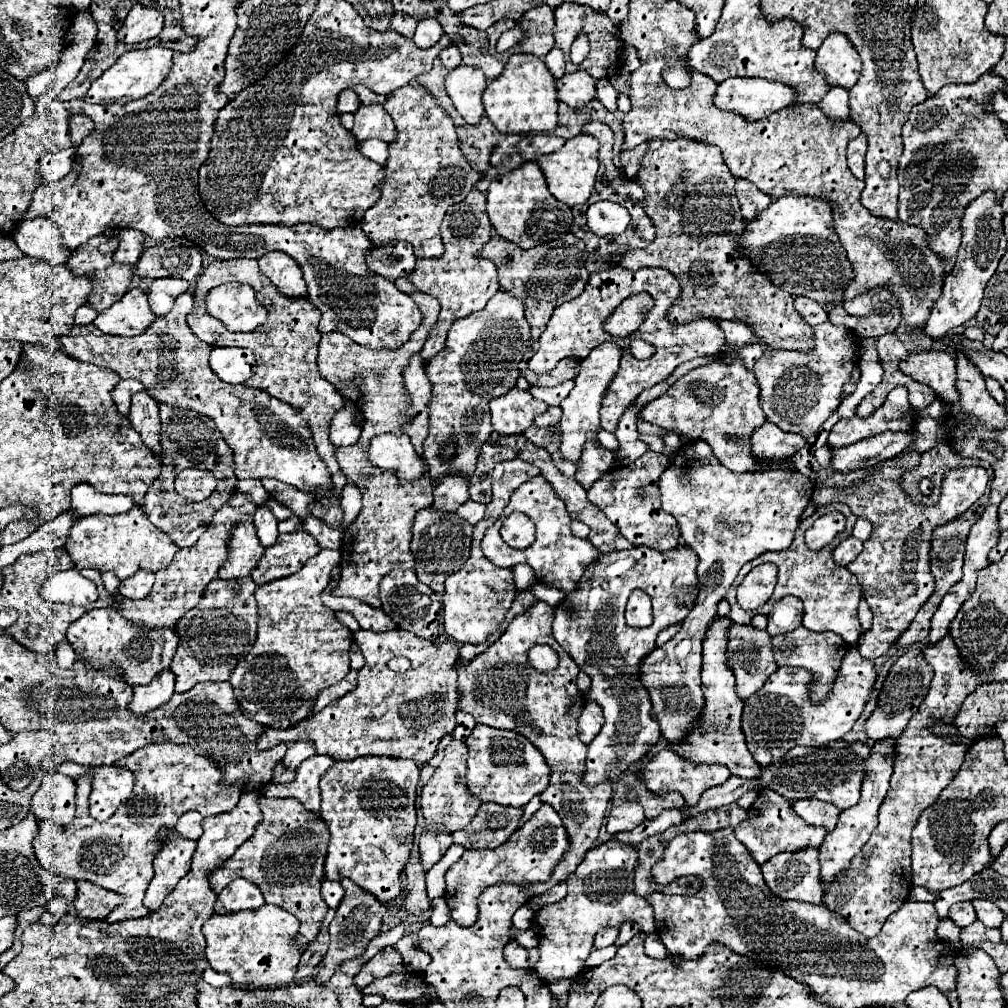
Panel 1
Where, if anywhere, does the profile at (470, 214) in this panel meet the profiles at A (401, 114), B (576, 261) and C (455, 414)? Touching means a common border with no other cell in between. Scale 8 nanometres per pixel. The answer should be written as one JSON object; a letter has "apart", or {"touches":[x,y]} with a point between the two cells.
{"A":{"touches":[440,227]},"B":{"touches":[489,261]},"C":{"touches":[459,318]}}

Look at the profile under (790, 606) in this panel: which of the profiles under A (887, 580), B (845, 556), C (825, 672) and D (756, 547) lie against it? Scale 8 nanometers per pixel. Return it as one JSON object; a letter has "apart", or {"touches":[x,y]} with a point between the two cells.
{"A":"apart","B":"apart","C":{"touches":[787,632]},"D":"apart"}

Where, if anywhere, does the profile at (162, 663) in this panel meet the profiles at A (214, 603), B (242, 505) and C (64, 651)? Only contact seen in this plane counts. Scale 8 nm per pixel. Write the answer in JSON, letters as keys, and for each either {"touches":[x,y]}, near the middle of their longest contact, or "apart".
{"A":{"touches":[176,647]},"B":{"touches":[142,625]},"C":{"touches":[72,648]}}

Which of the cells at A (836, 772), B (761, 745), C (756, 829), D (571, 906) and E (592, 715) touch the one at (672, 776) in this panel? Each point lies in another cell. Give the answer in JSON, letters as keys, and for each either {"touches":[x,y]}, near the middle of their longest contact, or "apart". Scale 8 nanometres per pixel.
{"A":{"touches":[707,790]},"B":"apart","C":"apart","D":"apart","E":"apart"}

